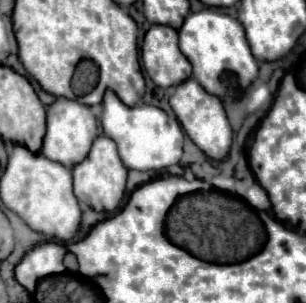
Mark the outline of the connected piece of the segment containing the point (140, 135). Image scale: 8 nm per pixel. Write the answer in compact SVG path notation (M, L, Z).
M108 89L102 99L100 123L102 123L104 135L116 143L118 155L128 169L160 171L164 167L178 163L178 159L182 157L184 131L182 131L178 119L168 115L160 107L154 107L154 105L128 107L116 97L114 91Z

